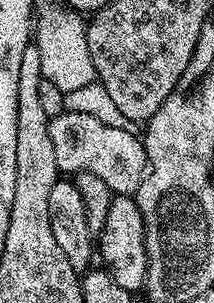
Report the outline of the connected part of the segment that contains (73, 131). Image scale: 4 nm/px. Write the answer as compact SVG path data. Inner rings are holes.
M68 110L51 117L48 136L52 139L59 174L96 175L102 182L108 183L111 194L137 194L148 168L146 149L142 146L142 137L137 132L110 127L93 115Z

